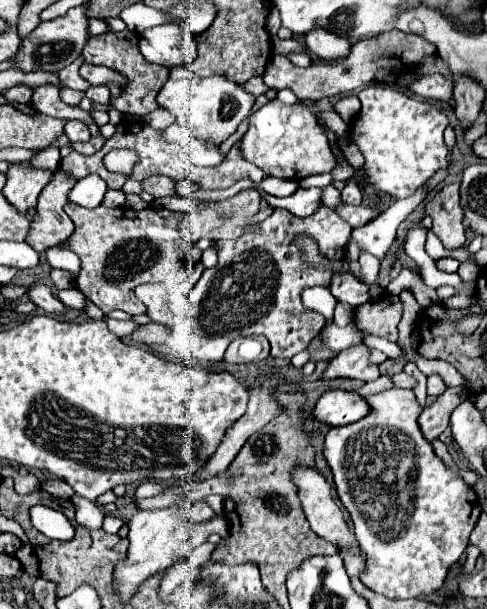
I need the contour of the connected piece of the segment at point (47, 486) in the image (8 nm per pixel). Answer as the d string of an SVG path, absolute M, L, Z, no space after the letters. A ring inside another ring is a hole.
M47 479L45 483L41 483L41 489L47 491L49 495L57 497L57 499L71 499L75 495L73 489L61 479Z

